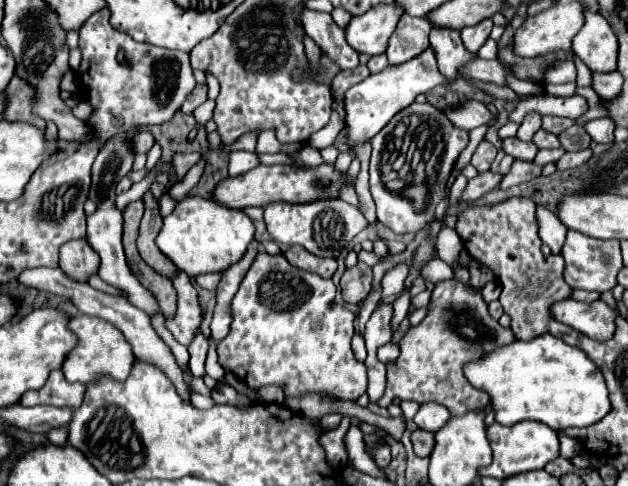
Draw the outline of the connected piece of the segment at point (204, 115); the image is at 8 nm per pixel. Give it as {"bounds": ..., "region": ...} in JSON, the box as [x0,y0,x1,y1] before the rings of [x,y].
{"bounds":[193,100,215,124],"region":[[[207,100],[203,106],[199,106],[195,112],[193,112],[193,116],[197,118],[197,124],[207,124],[211,118],[213,118],[213,108],[215,108],[215,102],[213,100]]]}

